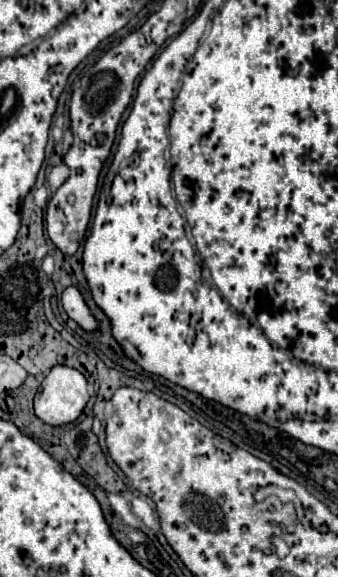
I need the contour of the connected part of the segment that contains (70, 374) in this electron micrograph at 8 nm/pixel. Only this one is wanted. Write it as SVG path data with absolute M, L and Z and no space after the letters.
M54 366L34 398L34 412L50 426L66 426L78 420L86 404L86 378L70 366Z

